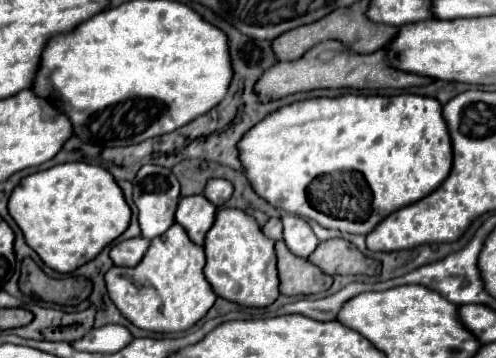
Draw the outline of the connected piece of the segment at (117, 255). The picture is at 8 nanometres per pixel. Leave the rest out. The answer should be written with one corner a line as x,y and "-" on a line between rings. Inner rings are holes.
139,236
139,238
123,240
111,248
111,260
115,266
135,266
141,262
147,248
149,248
147,238

